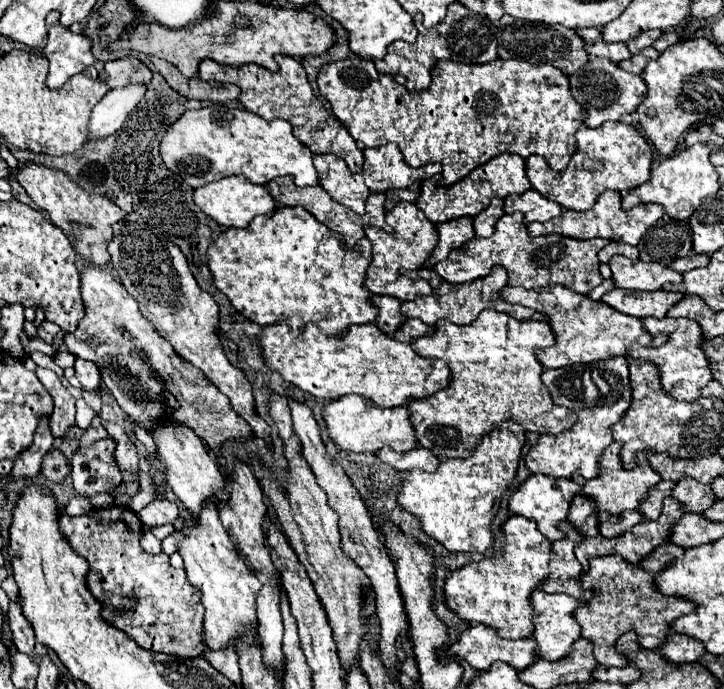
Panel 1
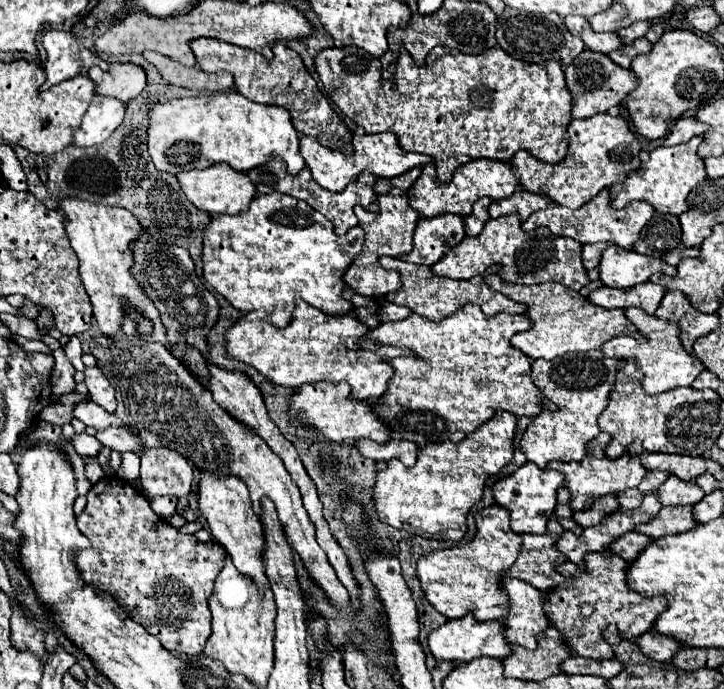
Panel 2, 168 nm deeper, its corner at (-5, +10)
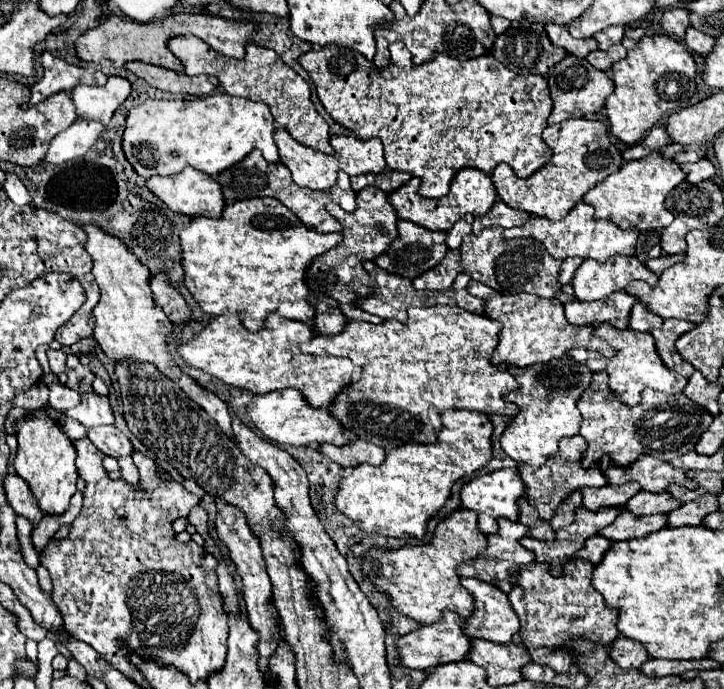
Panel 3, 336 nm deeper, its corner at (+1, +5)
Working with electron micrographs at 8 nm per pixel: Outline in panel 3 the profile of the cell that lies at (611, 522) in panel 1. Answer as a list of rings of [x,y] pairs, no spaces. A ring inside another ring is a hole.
[[[575,491],[575,495],[571,495],[571,499],[567,499],[567,503],[563,503],[563,507],[559,507],[559,515],[555,515],[555,519],[551,519],[551,527],[561,529],[565,525],[571,525],[575,519],[575,511],[583,507],[583,495],[579,491]]]

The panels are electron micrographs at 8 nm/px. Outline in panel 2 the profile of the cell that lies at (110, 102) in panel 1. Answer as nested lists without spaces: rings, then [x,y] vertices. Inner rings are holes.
[[[95,96],[87,108],[79,128],[73,132],[73,144],[79,148],[97,146],[107,140],[113,130],[123,122],[125,104],[115,98]]]

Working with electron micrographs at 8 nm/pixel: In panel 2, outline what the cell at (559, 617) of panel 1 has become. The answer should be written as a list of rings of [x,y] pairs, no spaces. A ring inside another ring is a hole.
[[[505,578],[501,582],[509,594],[509,614],[503,618],[503,634],[511,644],[525,648],[537,648],[537,634],[547,630],[547,616],[543,612],[545,598],[541,590],[535,590],[527,582],[517,578]]]

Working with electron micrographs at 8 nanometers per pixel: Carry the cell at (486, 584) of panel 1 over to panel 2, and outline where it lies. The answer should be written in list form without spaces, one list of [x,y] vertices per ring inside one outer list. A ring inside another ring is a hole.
[[[493,504],[475,514],[477,534],[463,546],[433,550],[417,560],[417,578],[427,602],[445,618],[461,618],[473,614],[479,620],[505,618],[509,600],[501,590],[501,576],[517,560],[521,538],[509,528],[509,512]]]

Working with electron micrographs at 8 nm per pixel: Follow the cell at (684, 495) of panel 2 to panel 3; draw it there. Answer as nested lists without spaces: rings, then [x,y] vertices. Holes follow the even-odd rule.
[[[639,491],[633,499],[629,499],[629,503],[625,507],[637,515],[653,515],[653,513],[671,513],[679,505],[681,503],[677,499],[673,499],[673,495],[667,491],[663,491],[663,493]]]

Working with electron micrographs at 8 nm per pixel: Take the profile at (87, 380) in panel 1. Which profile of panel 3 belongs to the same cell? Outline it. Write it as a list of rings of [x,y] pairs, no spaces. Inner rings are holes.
[[[97,391],[83,393],[83,403],[71,411],[67,411],[69,417],[83,423],[87,429],[95,425],[111,425],[113,413],[107,395],[99,395]]]

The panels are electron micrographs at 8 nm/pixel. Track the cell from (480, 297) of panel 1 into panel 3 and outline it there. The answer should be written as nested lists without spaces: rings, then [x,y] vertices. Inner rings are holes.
[[[373,261],[363,263],[363,267],[375,277],[377,287],[373,297],[357,301],[357,305],[381,319],[407,321],[409,307],[431,307],[435,303],[423,303],[423,299],[427,299],[427,295],[443,295],[443,291],[415,291],[411,279],[383,271],[381,267],[373,265]]]

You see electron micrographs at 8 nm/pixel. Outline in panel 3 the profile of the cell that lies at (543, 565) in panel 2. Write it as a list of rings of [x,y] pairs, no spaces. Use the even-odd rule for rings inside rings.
[[[503,519],[503,523],[499,523],[499,533],[489,535],[485,557],[493,557],[497,561],[513,561],[517,565],[535,561],[535,555],[521,545],[521,539],[527,537],[527,533],[529,527],[525,527],[523,523]]]

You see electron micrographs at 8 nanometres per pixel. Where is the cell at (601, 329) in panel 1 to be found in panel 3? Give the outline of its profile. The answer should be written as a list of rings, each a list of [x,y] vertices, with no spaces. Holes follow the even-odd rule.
[[[471,281],[469,283],[469,293],[477,295],[481,299],[485,299],[485,315],[489,319],[497,319],[503,323],[503,331],[499,333],[499,345],[493,353],[493,363],[507,363],[507,365],[515,365],[515,367],[527,367],[533,363],[547,363],[551,359],[559,359],[565,357],[567,351],[575,349],[575,347],[585,347],[585,349],[593,349],[603,353],[605,357],[611,357],[615,351],[613,347],[609,347],[609,343],[605,343],[603,339],[595,337],[593,325],[571,325],[565,319],[565,311],[563,311],[563,303],[559,299],[543,299],[531,293],[517,293],[517,295],[501,295],[495,289],[479,283],[479,281]]]

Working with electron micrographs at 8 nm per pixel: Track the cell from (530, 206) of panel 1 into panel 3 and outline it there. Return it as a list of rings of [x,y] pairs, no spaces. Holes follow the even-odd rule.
[[[497,199],[497,201],[493,203],[493,207],[487,211],[487,215],[483,215],[483,219],[481,219],[481,217],[475,219],[475,227],[477,227],[477,233],[485,227],[483,223],[499,225],[499,227],[503,227],[503,229],[521,227],[529,217],[531,217],[531,215],[529,215],[527,211],[523,211],[523,209],[513,209],[513,207],[509,207],[507,203],[503,203],[501,199]]]

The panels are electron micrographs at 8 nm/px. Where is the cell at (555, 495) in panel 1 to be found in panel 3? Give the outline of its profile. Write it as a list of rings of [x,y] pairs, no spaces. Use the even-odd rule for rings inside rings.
[[[499,469],[487,475],[479,475],[475,477],[471,483],[467,483],[461,489],[461,505],[465,509],[473,509],[479,513],[479,529],[483,533],[497,533],[499,531],[499,523],[497,519],[507,517],[507,519],[519,519],[519,505],[517,501],[525,495],[527,487],[519,475],[517,469]]]

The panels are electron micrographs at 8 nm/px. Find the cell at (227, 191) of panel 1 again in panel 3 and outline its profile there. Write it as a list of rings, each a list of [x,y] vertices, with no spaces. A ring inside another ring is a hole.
[[[193,167],[183,169],[177,175],[169,175],[169,177],[161,177],[155,175],[147,181],[147,187],[151,187],[151,191],[171,209],[189,217],[211,217],[211,219],[219,219],[223,215],[223,207],[225,207],[225,197],[221,191],[221,185],[207,173],[195,171]]]

